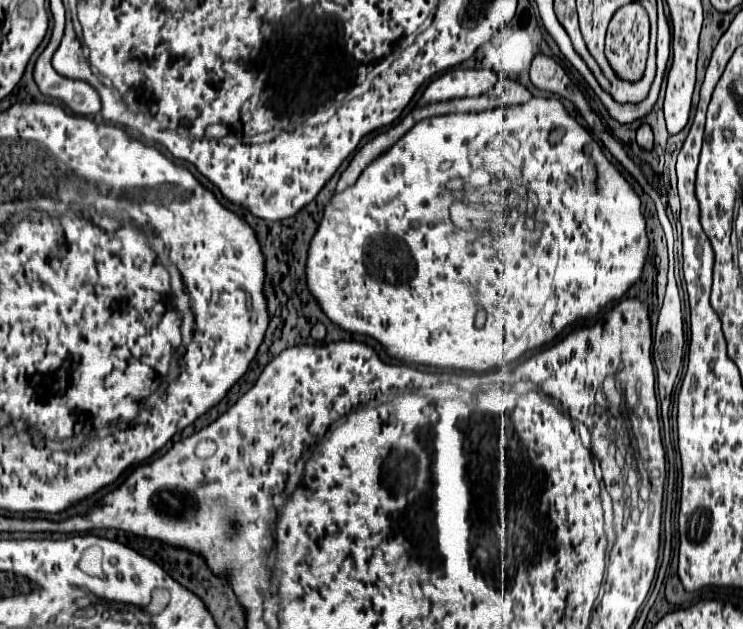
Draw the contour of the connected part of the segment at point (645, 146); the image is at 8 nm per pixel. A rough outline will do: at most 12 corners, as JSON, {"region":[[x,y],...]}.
{"region":[[648,124],[638,128],[636,142],[642,150],[652,150],[652,130]]}

